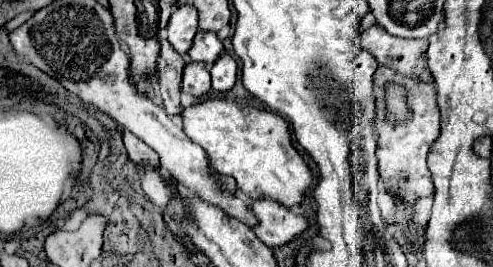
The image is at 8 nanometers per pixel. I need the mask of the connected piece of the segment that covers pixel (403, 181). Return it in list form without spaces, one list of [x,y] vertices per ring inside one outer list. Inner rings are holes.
[[[379,65],[374,76],[373,91],[376,97],[375,128],[379,134],[377,144],[377,160],[379,160],[379,172],[385,182],[385,186],[399,198],[399,202],[405,202],[403,190],[409,188],[415,198],[425,198],[433,190],[431,172],[427,168],[427,154],[435,138],[439,136],[441,115],[437,105],[435,82],[423,82],[412,77],[402,76],[386,66]],[[388,83],[403,85],[407,89],[407,104],[411,110],[411,118],[405,122],[389,122],[387,120],[387,108],[385,103],[384,86]]]

